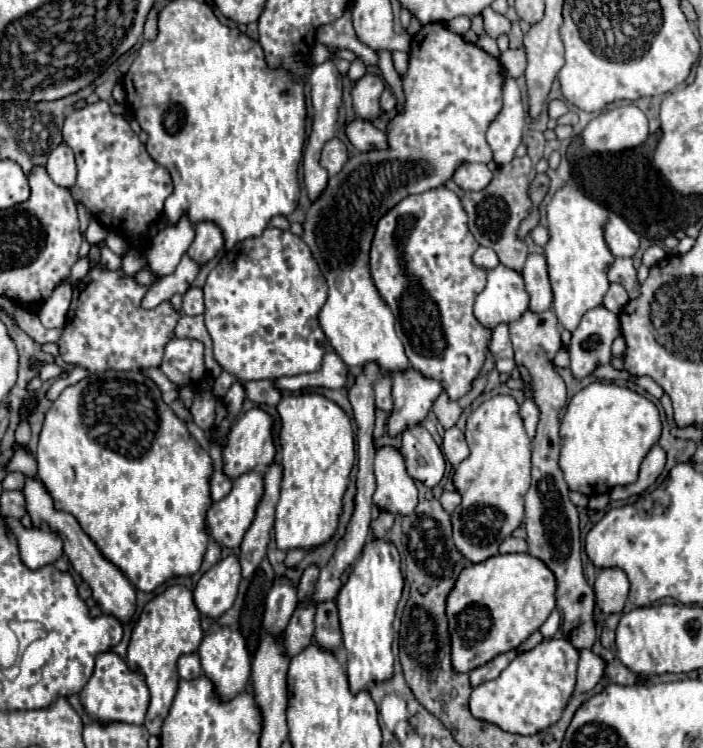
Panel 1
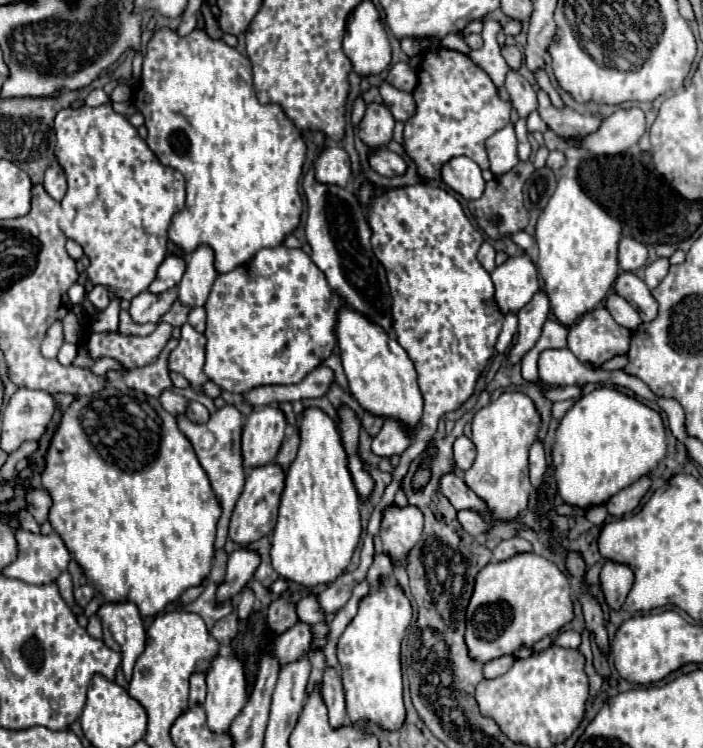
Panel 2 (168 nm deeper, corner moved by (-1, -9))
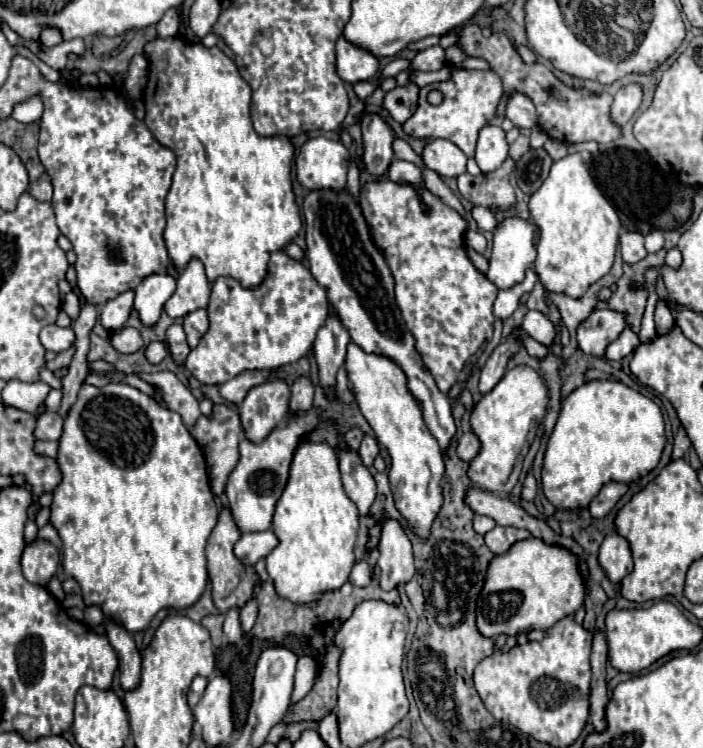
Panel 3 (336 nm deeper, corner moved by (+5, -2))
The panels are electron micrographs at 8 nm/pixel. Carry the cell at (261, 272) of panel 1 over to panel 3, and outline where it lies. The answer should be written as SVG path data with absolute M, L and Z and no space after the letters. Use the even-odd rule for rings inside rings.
M284 250L270 252L268 276L256 288L244 288L238 280L220 276L212 284L210 304L208 304L208 332L200 338L200 344L186 358L186 370L198 378L202 384L224 384L244 370L262 370L262 368L280 368L292 362L298 362L306 356L316 340L316 332L324 326L328 318L328 296L326 290L314 280L312 272L298 260L290 258Z

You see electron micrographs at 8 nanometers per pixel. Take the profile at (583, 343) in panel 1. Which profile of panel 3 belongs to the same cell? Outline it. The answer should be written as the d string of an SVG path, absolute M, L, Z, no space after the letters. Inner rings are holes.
M594 310L586 320L578 324L576 338L584 354L604 356L610 342L614 342L626 326L626 318L614 310Z

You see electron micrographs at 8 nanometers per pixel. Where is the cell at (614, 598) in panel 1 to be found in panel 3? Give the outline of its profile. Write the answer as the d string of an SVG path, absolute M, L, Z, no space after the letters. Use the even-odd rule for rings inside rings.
M608 534L598 552L598 564L606 578L618 584L626 574L632 572L632 554L628 542L618 534Z

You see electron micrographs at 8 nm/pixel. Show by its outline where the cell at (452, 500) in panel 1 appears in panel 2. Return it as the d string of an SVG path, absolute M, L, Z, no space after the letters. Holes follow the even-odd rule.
M460 511L458 513L458 521L462 523L462 527L472 535L472 537L480 537L484 533L488 533L492 529L492 525L478 513L474 511Z

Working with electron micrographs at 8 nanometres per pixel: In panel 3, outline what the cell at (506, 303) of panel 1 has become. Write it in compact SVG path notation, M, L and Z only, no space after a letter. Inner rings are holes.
M506 218L504 222L500 222L500 226L494 230L490 270L486 272L486 278L490 282L494 282L500 290L508 290L508 288L520 284L524 280L526 270L536 260L536 240L538 240L538 230L534 224L524 222L520 218Z

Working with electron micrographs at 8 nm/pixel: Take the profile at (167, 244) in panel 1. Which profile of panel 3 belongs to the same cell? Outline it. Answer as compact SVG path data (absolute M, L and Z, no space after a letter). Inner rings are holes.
M150 274L140 282L136 288L134 298L134 310L138 310L140 320L148 326L152 326L164 308L164 302L172 296L176 288L176 280L170 274Z

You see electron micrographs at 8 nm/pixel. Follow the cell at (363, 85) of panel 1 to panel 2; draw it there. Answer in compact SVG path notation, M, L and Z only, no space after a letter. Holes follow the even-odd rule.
M378 103L368 105L358 131L362 143L368 145L370 149L380 149L390 143L392 133L394 133L394 117L386 109L386 105Z

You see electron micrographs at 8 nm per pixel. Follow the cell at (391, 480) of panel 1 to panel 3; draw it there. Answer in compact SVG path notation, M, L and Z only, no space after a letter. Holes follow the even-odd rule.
M394 518L386 520L378 550L380 550L378 566L382 570L380 586L384 586L384 590L404 584L412 578L412 574L416 572L412 542L398 520Z

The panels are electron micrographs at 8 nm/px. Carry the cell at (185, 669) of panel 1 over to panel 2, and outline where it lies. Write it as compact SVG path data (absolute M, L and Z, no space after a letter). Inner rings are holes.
M202 673L192 675L192 679L190 679L190 703L202 705L204 699L206 699L206 681L204 681L204 675Z

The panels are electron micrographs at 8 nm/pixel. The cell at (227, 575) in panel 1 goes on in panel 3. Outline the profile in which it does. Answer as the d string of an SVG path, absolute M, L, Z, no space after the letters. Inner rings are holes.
M272 530L266 532L250 532L250 534L242 534L240 540L234 546L234 554L240 558L240 562L244 566L252 566L256 564L260 558L268 556L274 546L276 546L276 536L272 534Z

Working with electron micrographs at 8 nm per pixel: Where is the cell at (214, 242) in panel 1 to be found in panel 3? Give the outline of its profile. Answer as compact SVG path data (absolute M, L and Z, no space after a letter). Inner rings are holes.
M192 258L188 266L180 272L174 294L168 298L164 310L170 318L182 318L184 314L206 308L210 294L210 282L204 272L204 264L198 258Z

